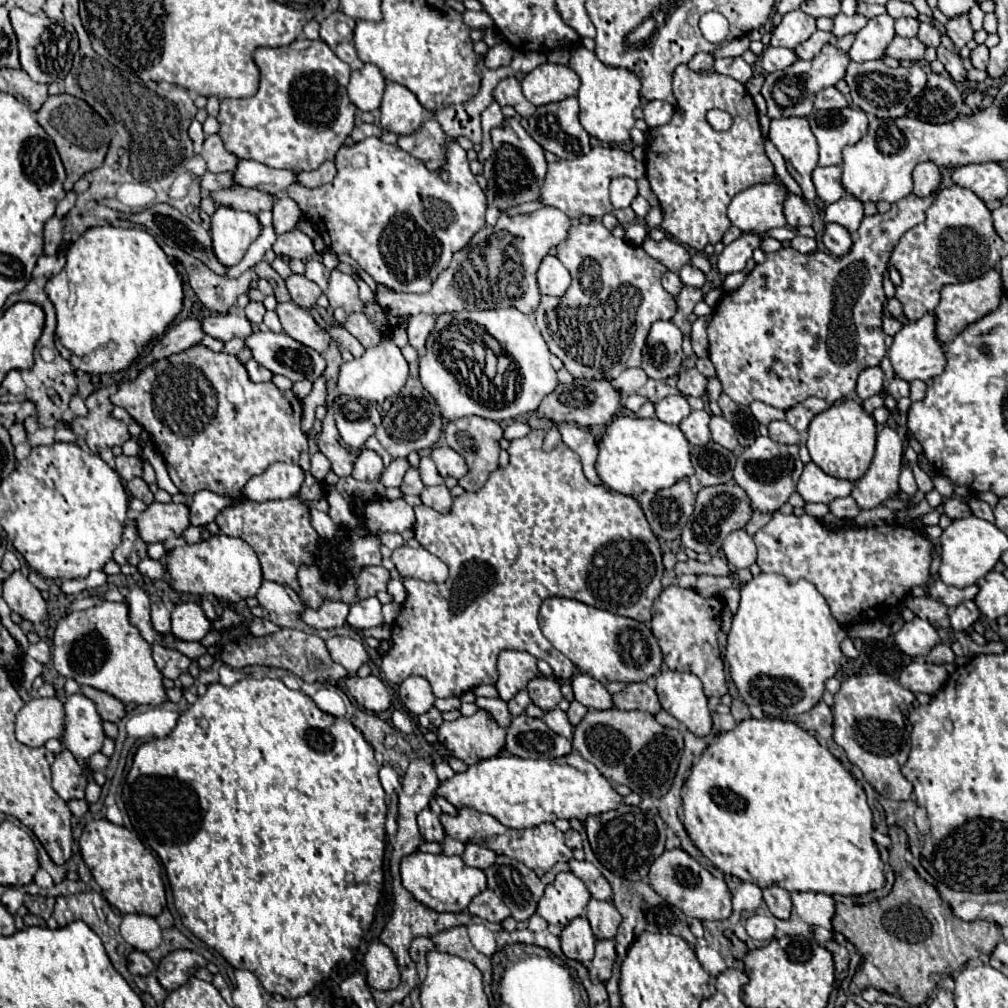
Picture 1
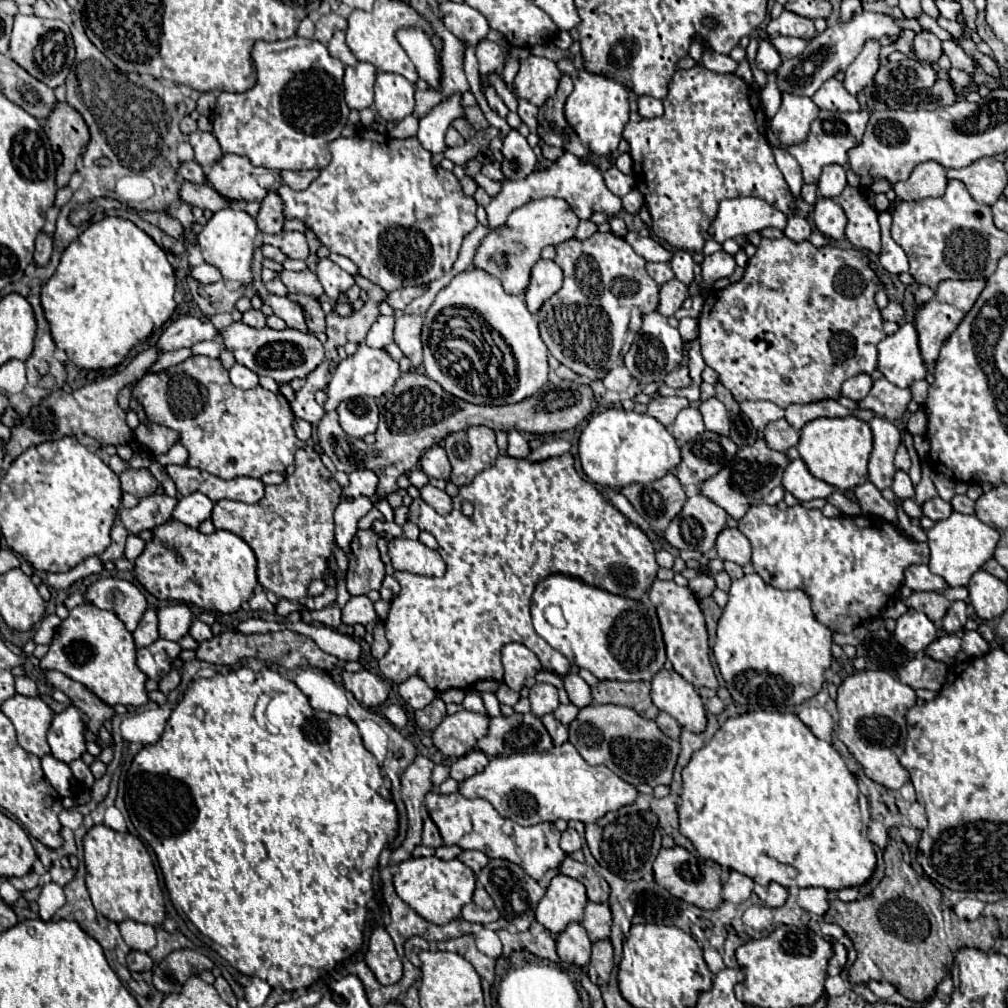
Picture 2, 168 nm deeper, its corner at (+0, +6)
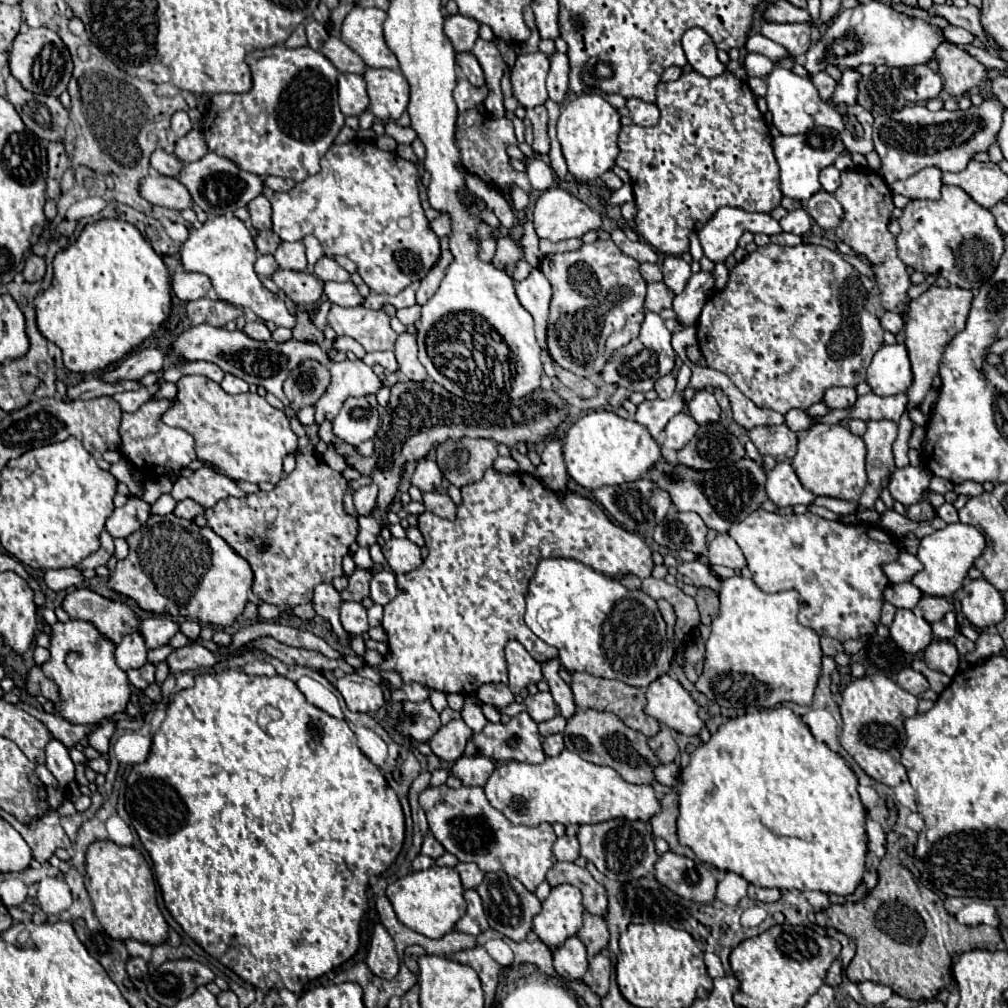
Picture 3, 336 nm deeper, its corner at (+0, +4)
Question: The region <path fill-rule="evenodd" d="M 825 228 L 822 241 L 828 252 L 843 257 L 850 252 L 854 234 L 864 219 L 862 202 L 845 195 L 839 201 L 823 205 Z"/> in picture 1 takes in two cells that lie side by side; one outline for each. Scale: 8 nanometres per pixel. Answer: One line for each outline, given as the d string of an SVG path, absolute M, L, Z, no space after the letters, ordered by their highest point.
M850 195L842 196L839 201L834 203L823 205L822 210L825 225L837 223L852 235L856 234L865 217L862 202Z
M829 223L825 225L822 241L828 252L836 257L843 257L850 252L854 235L846 231L842 225Z

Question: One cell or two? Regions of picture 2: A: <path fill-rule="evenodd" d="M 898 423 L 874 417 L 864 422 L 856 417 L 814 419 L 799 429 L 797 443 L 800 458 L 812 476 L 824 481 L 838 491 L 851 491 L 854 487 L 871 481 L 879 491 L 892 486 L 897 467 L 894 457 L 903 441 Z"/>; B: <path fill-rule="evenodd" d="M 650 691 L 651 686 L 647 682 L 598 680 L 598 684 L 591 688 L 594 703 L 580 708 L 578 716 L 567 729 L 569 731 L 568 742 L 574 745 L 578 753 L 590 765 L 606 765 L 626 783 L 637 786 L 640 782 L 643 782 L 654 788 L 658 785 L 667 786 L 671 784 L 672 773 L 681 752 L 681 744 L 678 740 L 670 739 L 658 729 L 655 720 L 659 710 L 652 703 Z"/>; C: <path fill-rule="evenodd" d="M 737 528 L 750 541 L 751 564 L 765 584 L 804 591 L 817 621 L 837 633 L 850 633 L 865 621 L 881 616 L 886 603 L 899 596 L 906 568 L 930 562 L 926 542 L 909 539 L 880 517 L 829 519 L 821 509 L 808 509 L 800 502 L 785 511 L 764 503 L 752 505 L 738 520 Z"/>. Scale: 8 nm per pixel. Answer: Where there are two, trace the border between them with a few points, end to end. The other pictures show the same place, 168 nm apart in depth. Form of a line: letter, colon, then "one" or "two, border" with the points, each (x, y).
A: two, border (867, 422), (872, 436), (872, 448), (867, 464), (869, 479)
B: two, border (594, 703), (622, 704), (654, 721)
C: one

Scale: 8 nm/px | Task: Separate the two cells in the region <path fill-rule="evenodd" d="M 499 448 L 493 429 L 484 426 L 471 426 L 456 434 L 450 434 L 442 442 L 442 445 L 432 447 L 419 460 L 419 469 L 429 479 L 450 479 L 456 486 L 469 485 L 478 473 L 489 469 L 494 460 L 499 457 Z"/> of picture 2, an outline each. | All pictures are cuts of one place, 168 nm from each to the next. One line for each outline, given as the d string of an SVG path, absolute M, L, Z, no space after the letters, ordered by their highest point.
M471 426L450 434L442 446L452 467L451 483L458 488L469 485L478 473L489 469L499 457L495 432L484 426Z
M442 445L426 450L418 467L429 479L450 479L452 474L452 467Z

